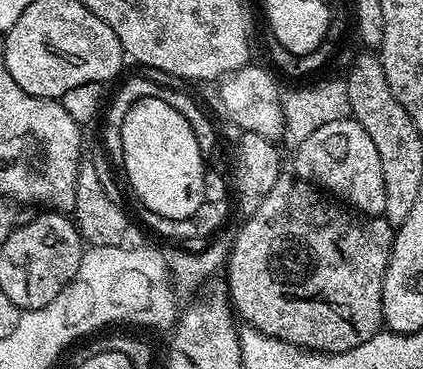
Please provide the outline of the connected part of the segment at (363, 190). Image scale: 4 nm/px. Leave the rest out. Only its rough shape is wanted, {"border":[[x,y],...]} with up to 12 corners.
{"border":[[349,117],[297,144],[293,174],[366,217],[384,209],[372,137]]}

